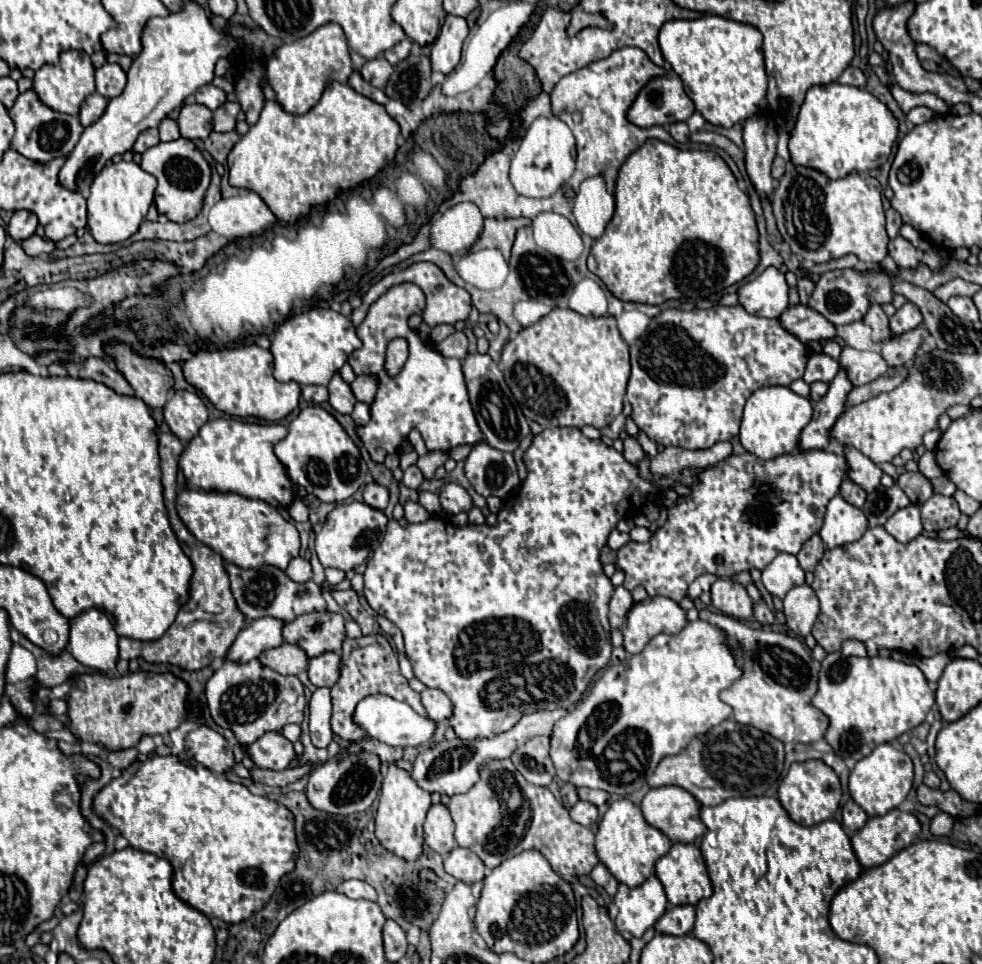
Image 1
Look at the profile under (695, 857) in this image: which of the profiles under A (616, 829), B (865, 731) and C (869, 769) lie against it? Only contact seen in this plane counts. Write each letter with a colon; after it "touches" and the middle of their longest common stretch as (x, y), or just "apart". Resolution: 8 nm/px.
A: touches (661, 857)
B: apart
C: apart

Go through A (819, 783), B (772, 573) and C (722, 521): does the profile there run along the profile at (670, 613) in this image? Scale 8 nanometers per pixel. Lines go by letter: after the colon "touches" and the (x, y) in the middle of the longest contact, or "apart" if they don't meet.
A: apart
B: apart
C: touches (665, 597)

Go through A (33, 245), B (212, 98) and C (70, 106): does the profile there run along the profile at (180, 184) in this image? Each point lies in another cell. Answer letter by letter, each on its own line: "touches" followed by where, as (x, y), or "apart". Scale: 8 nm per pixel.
A: apart
B: apart
C: apart

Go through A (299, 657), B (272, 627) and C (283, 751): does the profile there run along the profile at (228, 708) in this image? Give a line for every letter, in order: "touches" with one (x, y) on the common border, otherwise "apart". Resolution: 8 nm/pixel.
A: touches (274, 669)
B: touches (241, 663)
C: touches (261, 735)

